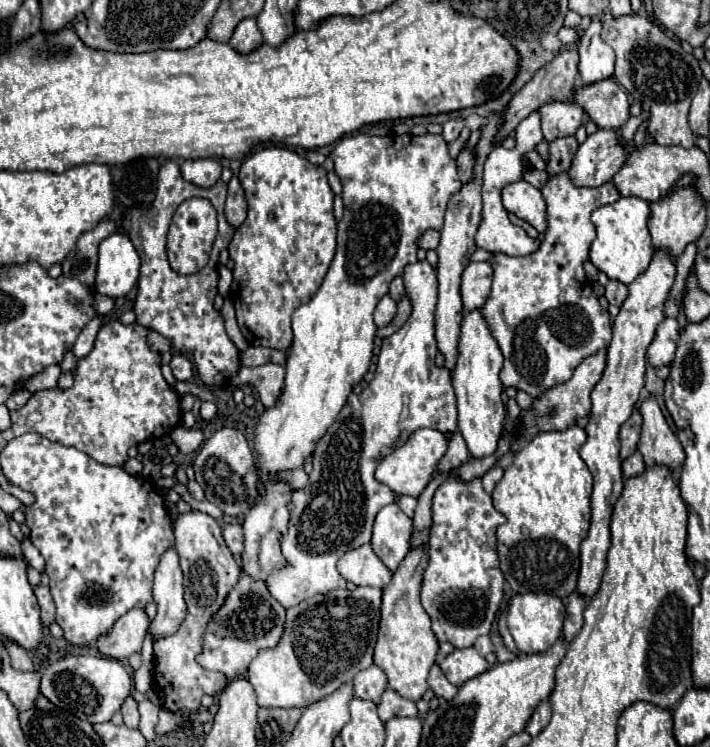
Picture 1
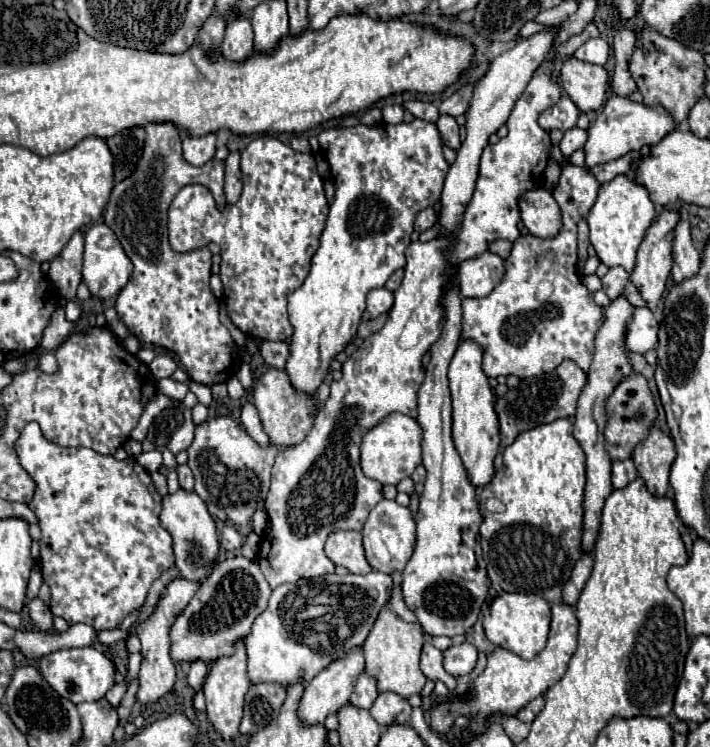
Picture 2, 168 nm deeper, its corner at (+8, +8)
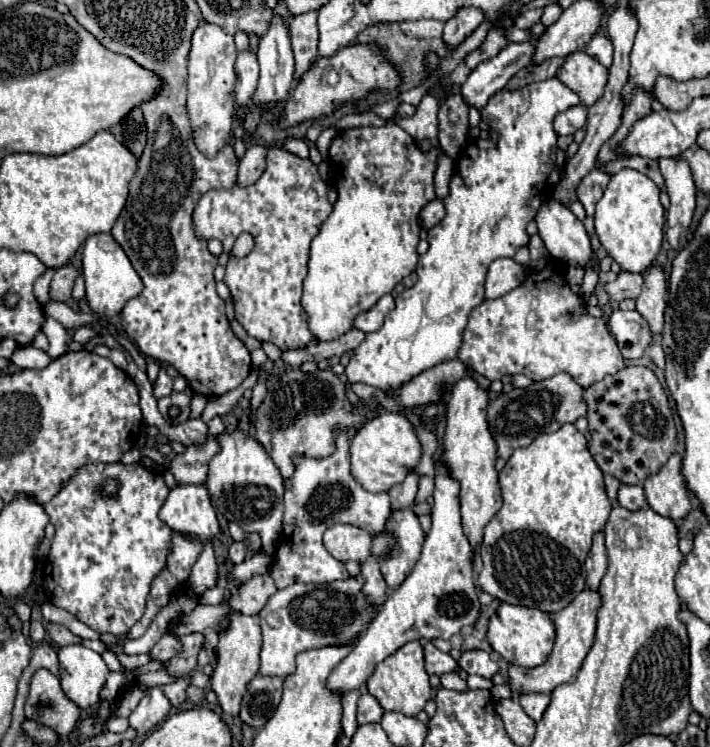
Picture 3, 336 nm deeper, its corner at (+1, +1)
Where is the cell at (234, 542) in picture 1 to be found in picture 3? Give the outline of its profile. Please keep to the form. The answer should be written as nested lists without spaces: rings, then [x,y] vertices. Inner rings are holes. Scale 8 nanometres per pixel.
[[[232,542],[230,548],[228,548],[228,556],[230,556],[232,564],[244,562],[246,560],[246,552],[248,552],[248,548],[246,548],[244,542]]]

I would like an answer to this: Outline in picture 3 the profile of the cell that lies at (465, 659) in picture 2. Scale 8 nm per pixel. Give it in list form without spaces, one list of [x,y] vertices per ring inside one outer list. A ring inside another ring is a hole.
[[[468,650],[462,652],[462,658],[458,664],[468,672],[468,674],[478,674],[482,678],[492,678],[498,672],[498,664],[490,660],[490,656],[484,650]]]

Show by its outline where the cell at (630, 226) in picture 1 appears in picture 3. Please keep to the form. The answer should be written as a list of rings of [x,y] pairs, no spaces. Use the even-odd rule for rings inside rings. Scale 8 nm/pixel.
[[[622,168],[610,176],[604,196],[596,204],[596,232],[614,262],[626,272],[646,272],[660,252],[664,230],[664,208],[658,186],[642,172]]]

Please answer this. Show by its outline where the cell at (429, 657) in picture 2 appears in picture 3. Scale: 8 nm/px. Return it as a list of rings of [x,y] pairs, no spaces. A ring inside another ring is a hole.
[[[432,642],[424,644],[424,660],[426,660],[426,672],[442,676],[444,672],[460,670],[460,666],[450,654],[440,652]]]

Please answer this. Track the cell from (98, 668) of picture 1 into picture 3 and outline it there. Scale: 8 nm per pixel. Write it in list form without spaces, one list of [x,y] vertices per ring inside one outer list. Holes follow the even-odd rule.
[[[70,644],[58,650],[60,682],[68,698],[80,708],[92,708],[100,702],[100,690],[106,682],[108,668],[94,650]]]

